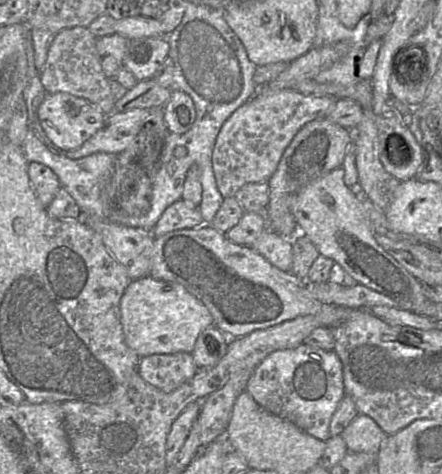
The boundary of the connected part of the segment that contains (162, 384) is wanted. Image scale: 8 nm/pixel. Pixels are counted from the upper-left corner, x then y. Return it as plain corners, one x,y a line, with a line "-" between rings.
185,352
148,355
140,359
137,367
145,382
164,392
175,390
192,379
197,371
191,354

